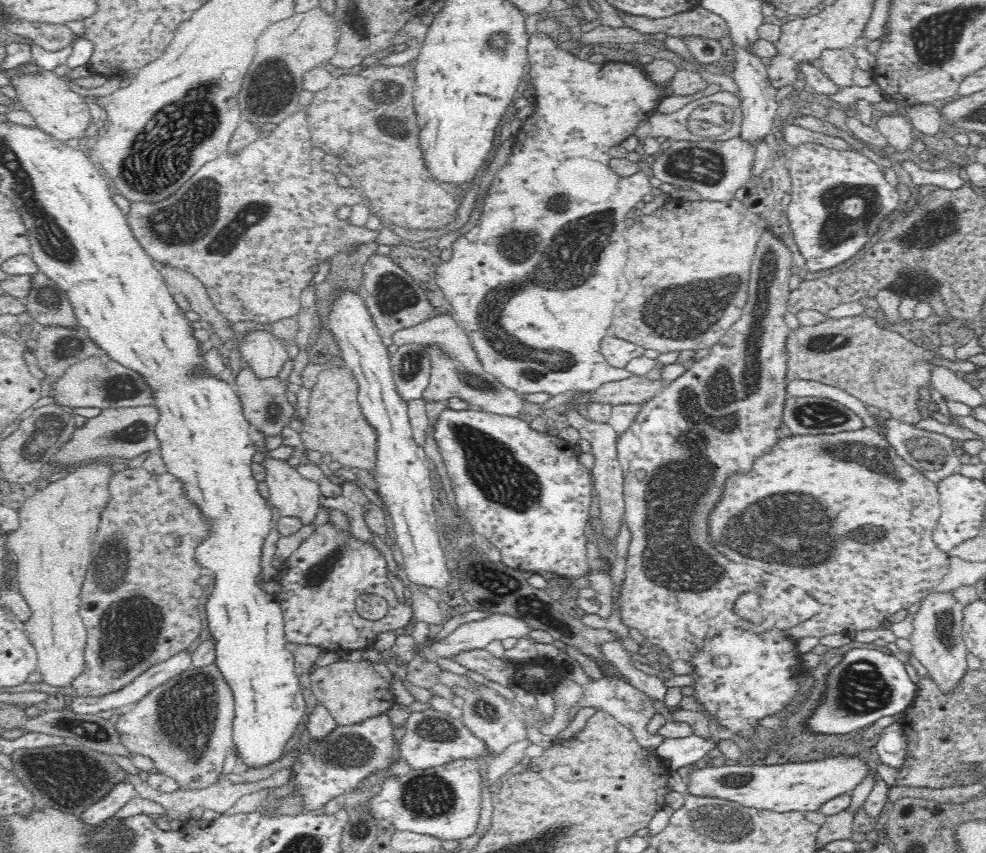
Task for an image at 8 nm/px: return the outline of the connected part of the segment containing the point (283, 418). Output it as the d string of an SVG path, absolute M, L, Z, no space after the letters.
M243 365L242 369L234 382L238 386L246 420L250 421L254 430L262 431L265 436L277 435L289 423L290 415L296 411L296 405L291 398L292 388L284 387L277 378L256 378L247 365Z

